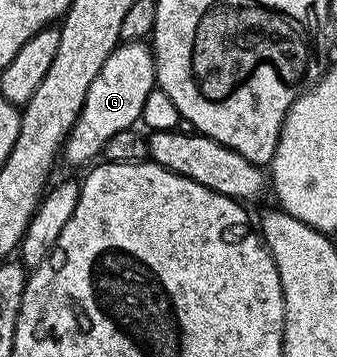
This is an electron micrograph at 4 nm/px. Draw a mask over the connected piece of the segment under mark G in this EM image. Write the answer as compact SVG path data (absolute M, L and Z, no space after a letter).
M144 42L117 45L106 64L102 64L102 72L94 76L90 92L86 92L82 112L76 117L76 123L64 143L63 161L68 161L72 166L80 166L83 162L91 163L99 159L103 155L104 145L110 139L118 136L118 132L133 129L140 122L142 104L146 104L146 96L150 96L154 89L157 89L156 60L152 57L151 49Z

